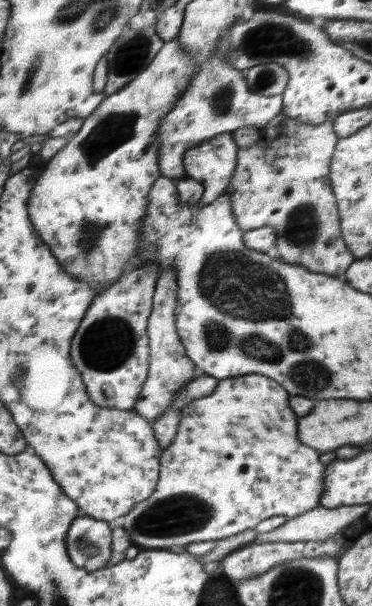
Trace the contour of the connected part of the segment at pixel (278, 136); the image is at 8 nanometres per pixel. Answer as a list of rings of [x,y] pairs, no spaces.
[[[282,112],[269,125],[264,126],[262,137],[254,145],[239,148],[235,175],[226,191],[231,193],[235,219],[244,232],[266,226],[274,228],[278,237],[276,245],[280,260],[342,277],[356,259],[343,241],[342,217],[339,215],[338,200],[330,178],[331,158],[334,157],[338,143],[339,136],[333,120],[305,124]]]

